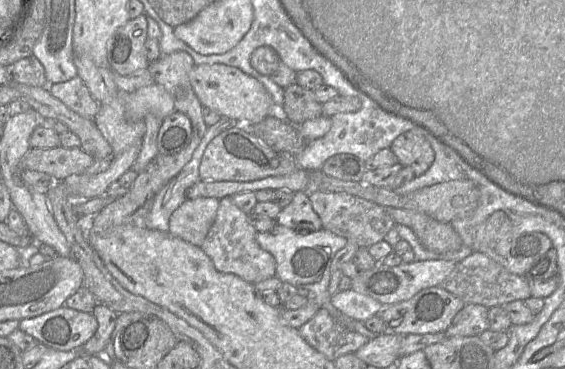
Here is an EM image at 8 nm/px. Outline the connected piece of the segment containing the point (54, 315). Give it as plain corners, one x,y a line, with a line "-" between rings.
63,306
36,317
21,320
18,329
48,348
71,351
82,349
96,333
98,322
92,313

